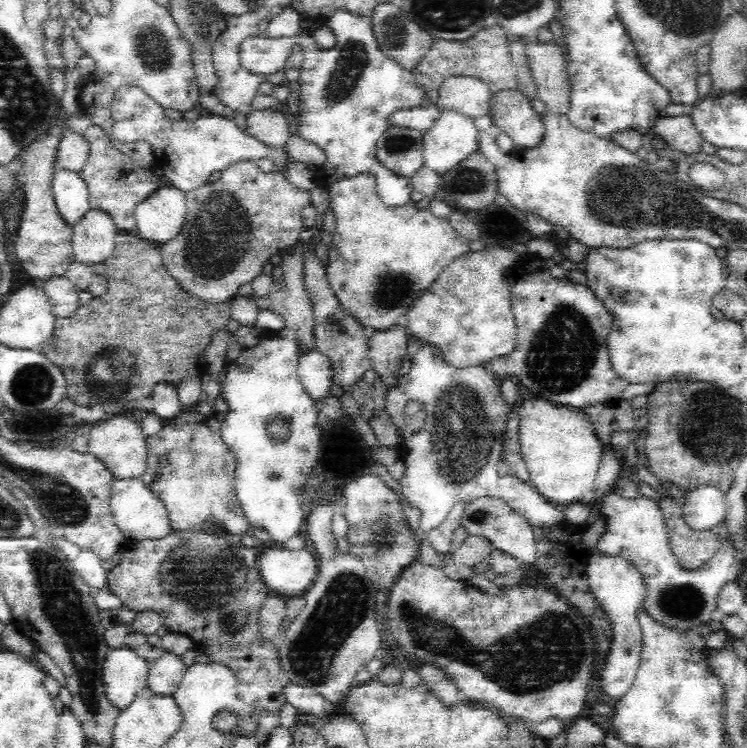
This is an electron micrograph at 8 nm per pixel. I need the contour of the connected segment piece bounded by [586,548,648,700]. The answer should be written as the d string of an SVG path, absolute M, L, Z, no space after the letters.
M598 548L588 558L586 576L588 576L592 594L596 596L600 606L608 612L610 622L612 622L612 632L614 632L614 642L612 642L612 650L610 650L612 654L608 656L608 660L604 664L600 682L604 686L604 692L610 696L610 700L620 700L634 684L634 678L636 678L636 672L640 666L642 626L638 620L638 612L648 598L648 586L646 586L642 572L634 566L634 562L628 562L622 556L604 556Z

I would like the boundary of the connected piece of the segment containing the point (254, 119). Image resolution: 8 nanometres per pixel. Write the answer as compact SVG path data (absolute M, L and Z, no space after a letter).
M266 108L260 112L252 112L248 118L248 134L266 142L268 146L274 148L284 148L288 146L290 138L290 122L288 122L288 112L284 110L274 110Z

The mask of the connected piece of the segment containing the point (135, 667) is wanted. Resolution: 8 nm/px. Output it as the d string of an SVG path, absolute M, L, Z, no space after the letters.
M128 646L108 650L102 666L102 682L110 704L120 712L128 708L140 690L146 690L150 666L150 662L140 658Z

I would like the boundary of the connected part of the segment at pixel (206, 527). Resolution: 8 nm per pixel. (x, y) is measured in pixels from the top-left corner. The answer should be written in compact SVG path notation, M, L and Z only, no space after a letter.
M206 518L204 524L200 524L198 528L194 530L188 530L188 532L172 532L170 536L162 538L162 540L156 540L156 542L132 542L132 548L128 548L128 552L124 554L124 558L120 560L120 566L116 566L116 570L108 576L108 588L112 594L116 594L124 606L136 610L138 614L140 612L158 612L162 618L164 618L164 626L168 626L170 632L176 632L176 634L186 634L194 640L194 650L198 652L204 652L212 658L212 664L222 664L222 666L228 666L232 668L232 672L236 674L236 692L238 692L238 698L246 704L250 704L252 708L260 710L260 712L276 712L282 708L282 704L286 702L284 700L284 694L282 694L282 686L286 682L290 682L290 678L284 674L282 670L282 662L280 662L280 648L278 648L278 640L272 640L268 636L264 636L264 632L260 630L260 610L264 608L264 602L268 600L268 596L272 594L270 586L264 582L264 576L260 572L260 556L240 556L240 550L244 550L242 542L240 542L240 536L236 534L230 534L220 522L212 520L212 518Z

